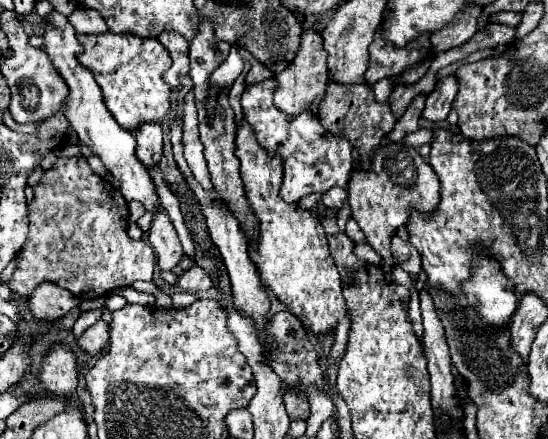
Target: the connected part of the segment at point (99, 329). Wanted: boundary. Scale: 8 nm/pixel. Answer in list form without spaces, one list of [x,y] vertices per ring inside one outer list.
[[[98,320],[92,328],[88,328],[80,338],[78,338],[78,346],[82,352],[86,352],[88,356],[96,356],[100,354],[108,344],[108,324],[104,320]]]

